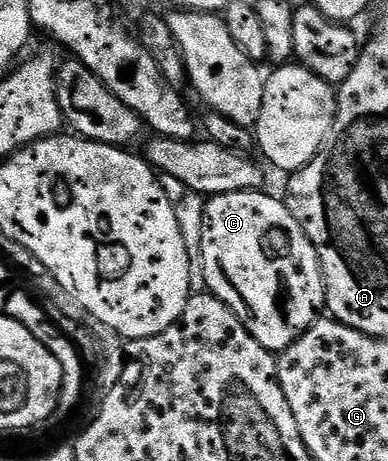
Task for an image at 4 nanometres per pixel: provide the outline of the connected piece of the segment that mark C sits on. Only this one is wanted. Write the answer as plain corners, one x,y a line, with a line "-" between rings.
268,191
227,193
226,195
207,198
204,207
202,267
206,271
207,292
222,303
226,303
226,307
230,307
230,311
234,311
234,315
238,315
238,319
244,324
246,331
250,331
250,335
254,335
254,339
258,339
258,343
262,343
262,347
266,347
274,355
283,353
286,347
293,345
318,320
326,305
324,300
324,272
320,266
318,251
314,247
314,243
310,243
310,239
306,235
306,231
302,231
298,219
294,219
294,215
290,215
287,204
281,198
279,201
278,198
271,197

